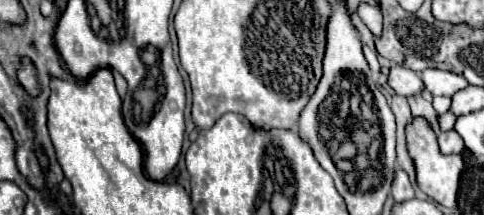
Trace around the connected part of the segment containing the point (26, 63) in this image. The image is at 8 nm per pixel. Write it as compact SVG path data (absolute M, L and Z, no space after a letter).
M27 57L21 59L21 67L17 69L17 79L19 79L19 83L25 87L25 91L29 93L31 99L35 99L35 97L41 93L39 81L37 81L37 71L35 71L33 63L31 63Z

